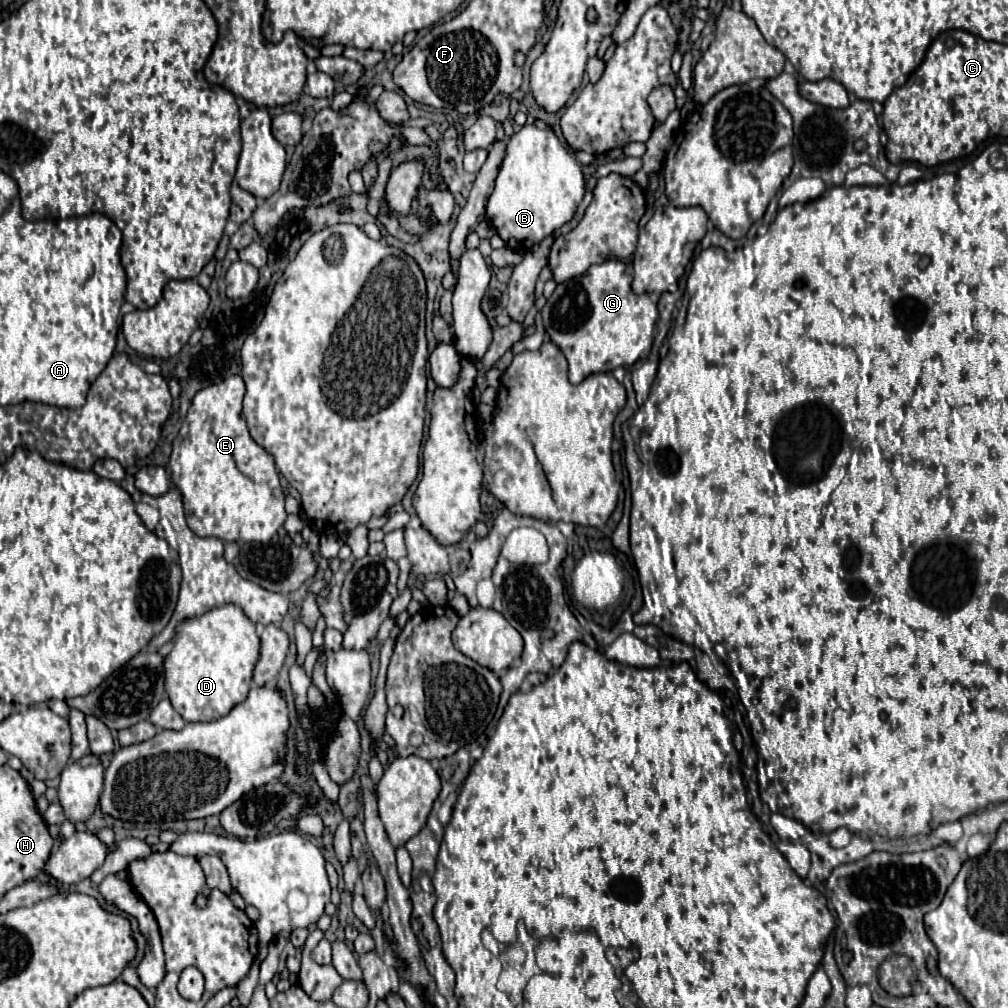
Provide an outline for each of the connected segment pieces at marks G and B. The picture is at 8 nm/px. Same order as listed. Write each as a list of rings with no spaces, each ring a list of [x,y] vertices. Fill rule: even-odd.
[[[605,260],[603,264],[591,266],[585,274],[557,284],[553,294],[547,298],[547,304],[541,310],[541,320],[551,342],[557,344],[563,356],[567,358],[571,384],[579,384],[581,380],[585,380],[589,374],[595,374],[595,372],[613,372],[619,366],[631,368],[637,360],[645,360],[649,356],[657,318],[659,318],[657,305],[660,295],[633,294],[631,280],[633,280],[631,268],[625,266],[625,262]]]
[[[525,124],[507,142],[485,212],[505,246],[515,252],[527,252],[533,244],[573,218],[583,194],[585,180],[581,166],[571,152],[567,152],[563,142],[551,130],[539,130],[533,124]]]

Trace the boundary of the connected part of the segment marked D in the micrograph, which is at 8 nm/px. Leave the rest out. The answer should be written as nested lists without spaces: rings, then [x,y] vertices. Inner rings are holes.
[[[235,604],[213,608],[177,626],[173,648],[165,656],[165,690],[185,722],[211,722],[247,698],[257,660],[259,636],[245,612]]]

